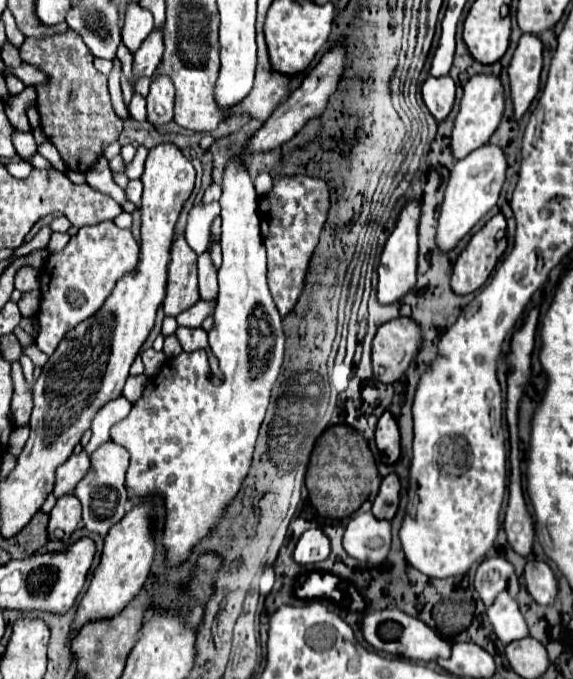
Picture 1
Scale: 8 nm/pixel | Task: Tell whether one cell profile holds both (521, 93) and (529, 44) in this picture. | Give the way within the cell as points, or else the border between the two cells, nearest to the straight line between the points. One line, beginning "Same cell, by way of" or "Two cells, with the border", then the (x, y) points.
Same cell, by way of (517, 68)

